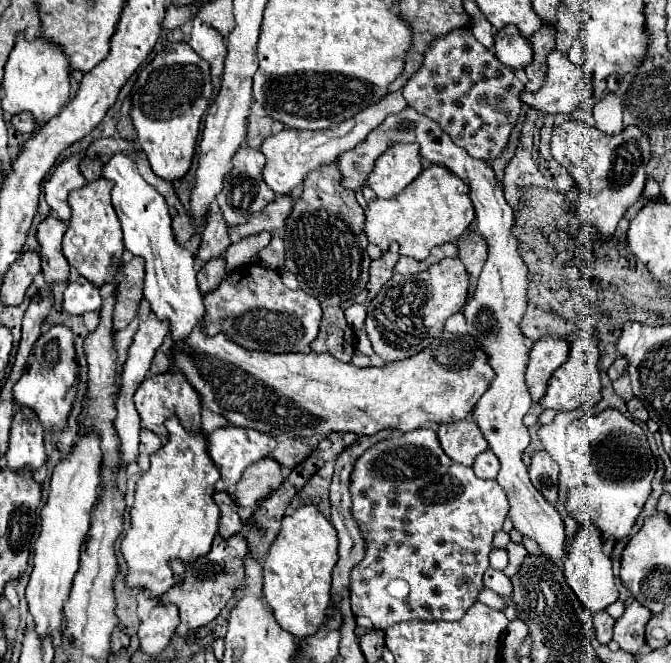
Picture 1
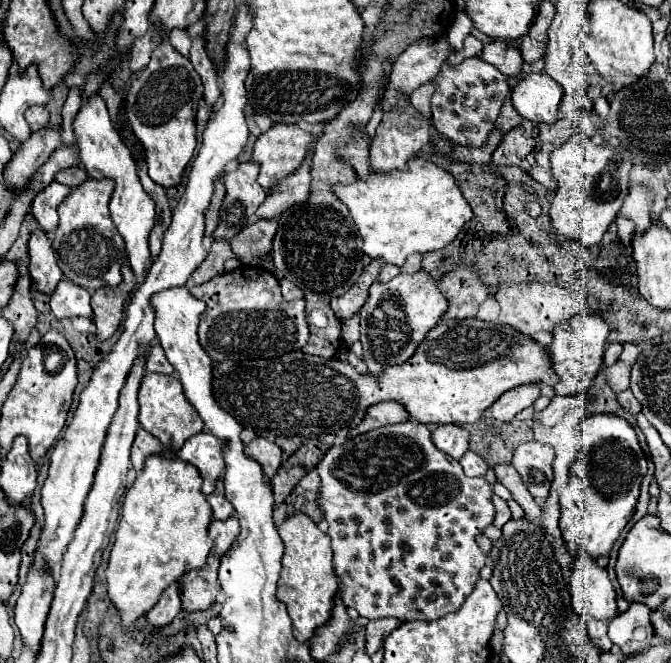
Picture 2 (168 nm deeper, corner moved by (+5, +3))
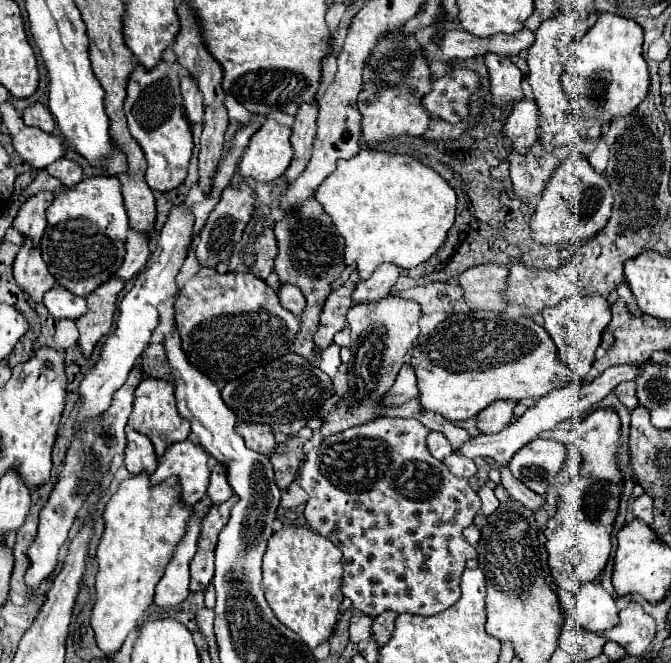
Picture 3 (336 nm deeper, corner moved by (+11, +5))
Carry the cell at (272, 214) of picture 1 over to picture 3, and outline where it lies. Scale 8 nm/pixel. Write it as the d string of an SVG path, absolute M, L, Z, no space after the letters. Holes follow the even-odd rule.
M302 105L296 115L296 123L292 127L292 147L294 147L294 159L290 167L284 173L286 185L290 185L308 165L308 157L312 157L312 143L316 137L316 117L318 117L318 105Z

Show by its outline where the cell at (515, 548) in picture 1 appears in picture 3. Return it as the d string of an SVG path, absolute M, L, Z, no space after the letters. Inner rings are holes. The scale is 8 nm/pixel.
M482 487L482 489L478 491L478 497L482 499L482 515L484 515L484 517L490 517L490 515L500 507L498 499L494 497L494 491L488 489L488 487Z

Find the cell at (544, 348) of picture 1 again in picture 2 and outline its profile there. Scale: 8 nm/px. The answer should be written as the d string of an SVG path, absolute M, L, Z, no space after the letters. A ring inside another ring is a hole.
M534 385L516 387L514 391L504 393L504 395L486 411L486 417L494 419L494 421L500 421L500 423L512 421L514 415L520 413L522 409L530 407L530 405L536 401L538 395L540 395L540 387L534 387Z

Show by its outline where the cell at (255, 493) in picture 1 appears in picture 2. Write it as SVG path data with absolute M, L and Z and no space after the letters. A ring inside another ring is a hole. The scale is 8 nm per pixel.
M254 437L246 445L246 453L262 465L266 477L274 477L282 463L282 449L264 437Z

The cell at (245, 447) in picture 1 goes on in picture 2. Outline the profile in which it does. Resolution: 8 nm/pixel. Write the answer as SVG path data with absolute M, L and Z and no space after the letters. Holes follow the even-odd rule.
M198 433L194 437L190 437L184 447L180 451L176 451L176 457L194 465L198 471L200 471L200 477L204 479L202 483L202 495L210 495L215 490L216 479L222 477L222 471L224 471L224 463L222 463L222 441L216 439L214 435L208 435L208 433Z

